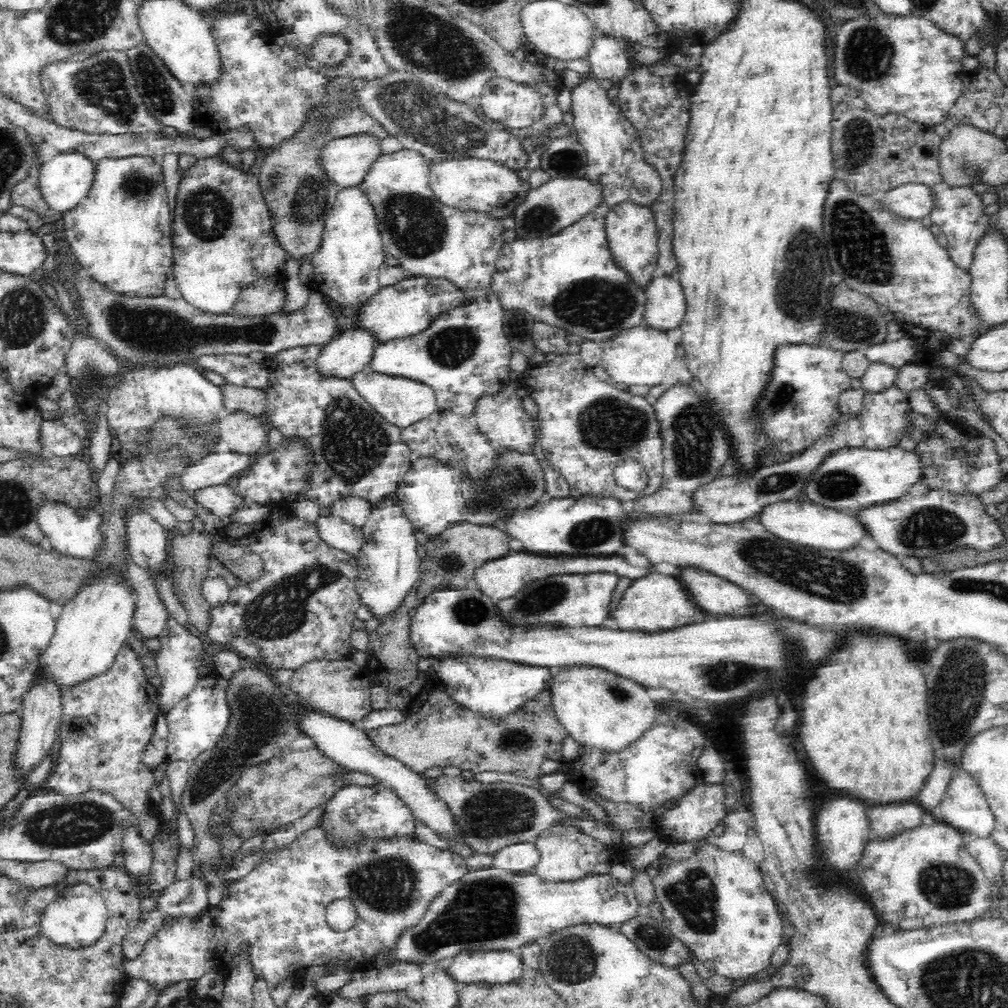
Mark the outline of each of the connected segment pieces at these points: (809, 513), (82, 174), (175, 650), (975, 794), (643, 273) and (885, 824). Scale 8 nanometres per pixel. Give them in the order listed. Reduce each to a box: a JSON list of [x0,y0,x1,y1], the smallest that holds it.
[[758,502,873,550],[39,152,96,216],[154,611,207,714],[939,767,999,838],[606,201,659,286],[870,798,928,836]]

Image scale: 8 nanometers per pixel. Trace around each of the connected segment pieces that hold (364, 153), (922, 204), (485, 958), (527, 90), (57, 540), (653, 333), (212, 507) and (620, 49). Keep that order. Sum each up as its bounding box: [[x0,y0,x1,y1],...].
[[318,135,380,189],[882,184,938,220],[450,951,524,984],[481,79,544,131],[36,498,100,559],[600,324,680,387],[195,485,247,518],[588,35,637,80]]

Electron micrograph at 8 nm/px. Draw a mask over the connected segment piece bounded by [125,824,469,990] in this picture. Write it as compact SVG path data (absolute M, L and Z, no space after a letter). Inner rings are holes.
M319 824L319 826L300 832L292 842L282 844L282 846L278 846L276 850L272 848L270 852L264 852L261 856L260 864L258 864L256 868L239 880L229 882L228 893L224 895L221 903L217 907L208 905L206 910L203 910L198 917L193 919L176 918L170 923L164 923L163 927L148 941L142 955L138 956L137 960L128 960L128 964L125 964L127 976L132 979L143 978L147 980L152 987L161 990L182 980L196 981L211 969L225 974L228 970L230 960L235 954L234 950L236 950L236 946L238 946L242 940L247 940L250 945L249 949L250 955L252 955L254 972L258 979L266 980L271 989L274 988L275 985L280 984L283 980L289 978L290 974L294 973L297 973L299 979L315 980L330 973L349 973L351 980L356 970L361 970L365 966L368 966L379 954L386 953L386 950L394 949L398 942L400 942L402 935L420 922L428 905L438 896L438 893L442 892L446 886L450 886L454 880L461 879L466 872L469 871L468 862L466 861L467 857L452 852L448 845L434 846L433 844L428 844L420 840L414 832L412 832L412 834L400 834L400 836L382 836L382 838L358 838L358 840L348 840L348 842L341 844L341 842L335 842L335 840L329 836L329 832L325 828L326 827L322 827L322 824ZM336 899L348 899L348 901L354 905L356 922L354 922L354 926L352 926L350 930L336 932L326 925L325 909L329 902Z

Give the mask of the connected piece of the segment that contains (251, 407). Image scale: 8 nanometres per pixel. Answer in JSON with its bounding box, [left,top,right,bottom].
[223,383,269,416]

